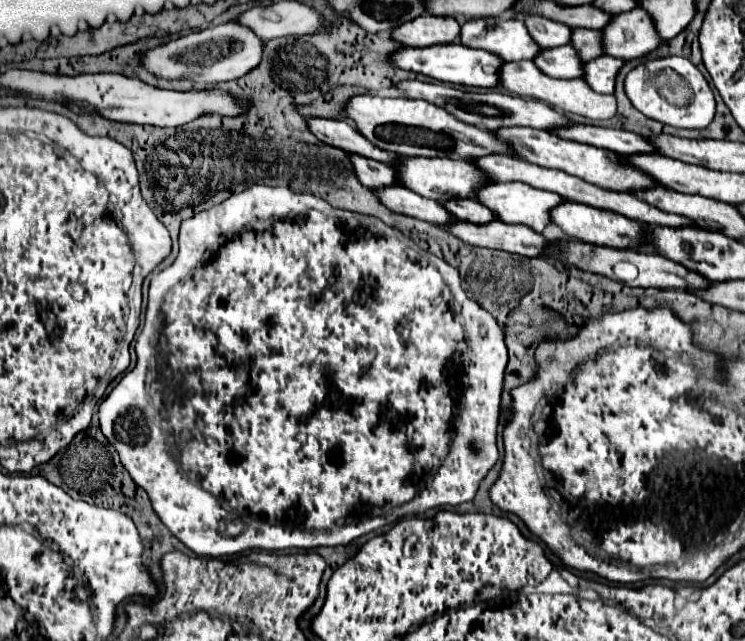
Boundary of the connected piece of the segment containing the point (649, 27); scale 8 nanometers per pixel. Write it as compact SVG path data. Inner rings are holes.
M641 7L615 15L611 25L603 29L605 53L619 59L645 57L659 49L661 43L663 39L655 31L651 15Z

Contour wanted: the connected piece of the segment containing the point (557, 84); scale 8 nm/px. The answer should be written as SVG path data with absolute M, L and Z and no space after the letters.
M515 61L515 63L503 65L501 85L519 97L533 97L533 99L539 99L551 107L559 107L565 113L577 113L577 115L583 115L589 119L611 119L617 113L615 95L595 93L587 85L585 79L553 79L553 77L547 77L545 73L539 71L537 65L533 65L533 61Z

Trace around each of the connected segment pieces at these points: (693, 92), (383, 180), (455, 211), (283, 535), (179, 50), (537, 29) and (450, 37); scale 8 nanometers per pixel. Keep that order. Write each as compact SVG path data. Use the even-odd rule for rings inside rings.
M683 57L655 59L635 67L625 79L629 101L645 117L679 129L705 129L715 117L715 99L701 71Z
M351 155L351 161L355 165L355 173L359 181L369 189L383 189L383 187L391 187L399 183L399 175L395 173L393 165L379 163L359 155Z
M451 199L443 205L445 205L445 209L451 211L451 215L459 217L461 221L475 223L475 225L485 225L485 223L499 219L499 217L495 217L495 213L491 213L491 209L487 209L485 205L481 205L475 199Z
M253 185L247 191L233 195L227 201L213 205L211 209L201 211L195 217L181 223L177 259L173 261L173 265L155 271L151 279L145 325L135 343L137 365L133 371L123 375L123 379L99 405L99 425L109 447L119 453L119 461L127 469L135 485L147 491L151 505L159 515L159 519L163 521L163 525L185 547L189 547L197 555L223 557L247 549L281 551L281 549L315 549L315 547L347 545L353 539L371 533L387 523L393 523L409 513L425 513L427 509L445 507L445 505L455 507L475 497L479 481L499 459L497 425L499 425L503 373L507 367L507 347L503 339L505 339L503 327L497 323L497 319L489 311L485 311L477 301L469 299L467 293L461 289L457 269L453 269L443 259L431 255L429 251L423 251L421 247L413 245L413 241L405 237L401 231L385 225L375 217L335 209L323 199L308 193L293 193L291 189L285 187ZM451 297L459 301L459 313L463 313L463 323L459 321L459 313L455 313L455 309L451 309L447 303L451 301ZM431 301L443 301L443 305L439 305L439 313L435 309L435 315L431 311ZM146 384L151 385L151 397L155 397L153 405L159 409L159 421L163 419L171 427L171 435L175 439L173 441L175 451L171 449L173 457L169 455L165 447L165 437L157 425L157 409L149 403L145 395ZM233 519L241 519L245 523L243 533L237 537L229 537L223 531L223 525Z
M223 23L217 27L209 27L199 33L191 33L177 41L169 41L161 47L147 51L141 61L143 65L155 73L157 77L165 79L191 79L213 87L223 81L245 77L251 69L255 69L263 55L263 39L259 39L249 27L241 23Z
M529 15L525 19L525 25L527 25L531 37L543 49L553 49L553 47L561 47L561 45L571 43L573 29L567 27L565 23L559 23L559 21L547 19L547 17L539 17L539 15Z
M421 15L397 29L393 29L393 39L405 47L431 47L443 43L459 41L461 27L451 17Z

